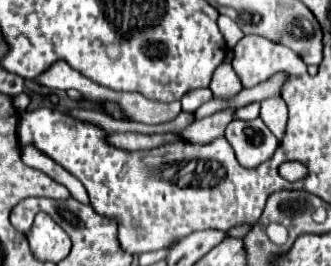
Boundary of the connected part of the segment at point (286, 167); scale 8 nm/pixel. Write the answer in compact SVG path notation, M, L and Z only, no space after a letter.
M284 162L280 166L280 176L286 178L286 180L290 180L290 182L296 182L296 180L304 178L306 174L308 174L308 168L302 162Z

